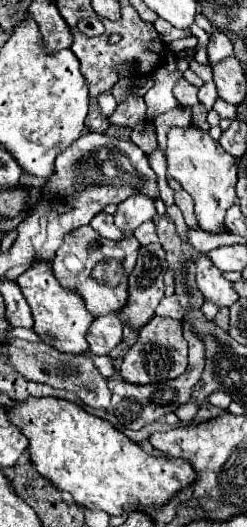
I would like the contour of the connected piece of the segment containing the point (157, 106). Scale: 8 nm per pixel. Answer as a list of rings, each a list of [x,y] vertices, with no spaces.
[[[162,67],[156,69],[156,73],[152,75],[154,87],[144,95],[144,101],[146,101],[146,107],[148,107],[146,115],[150,119],[154,119],[156,115],[160,115],[160,113],[178,105],[178,101],[172,95],[172,87],[180,77],[182,77],[182,73],[168,73]]]

